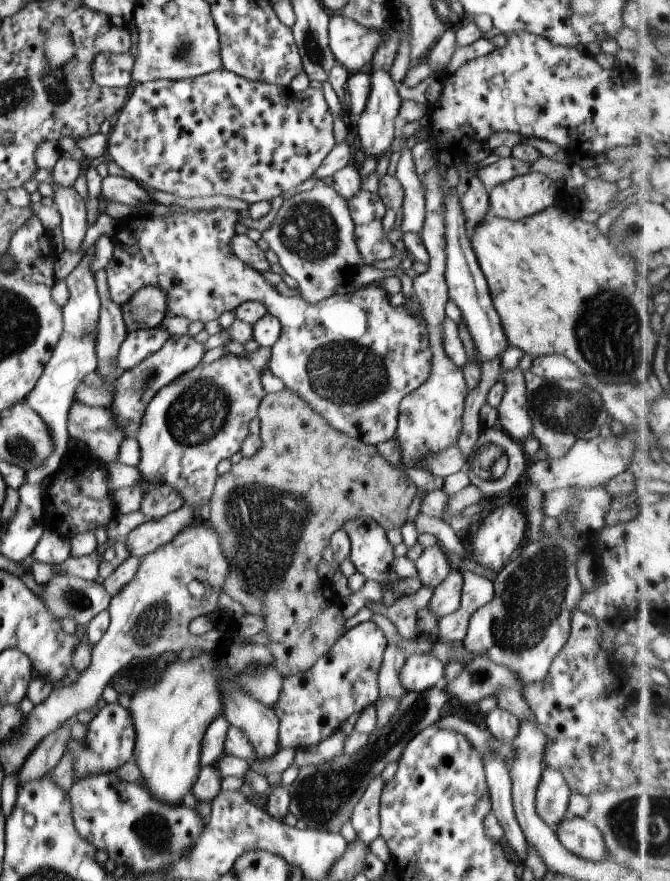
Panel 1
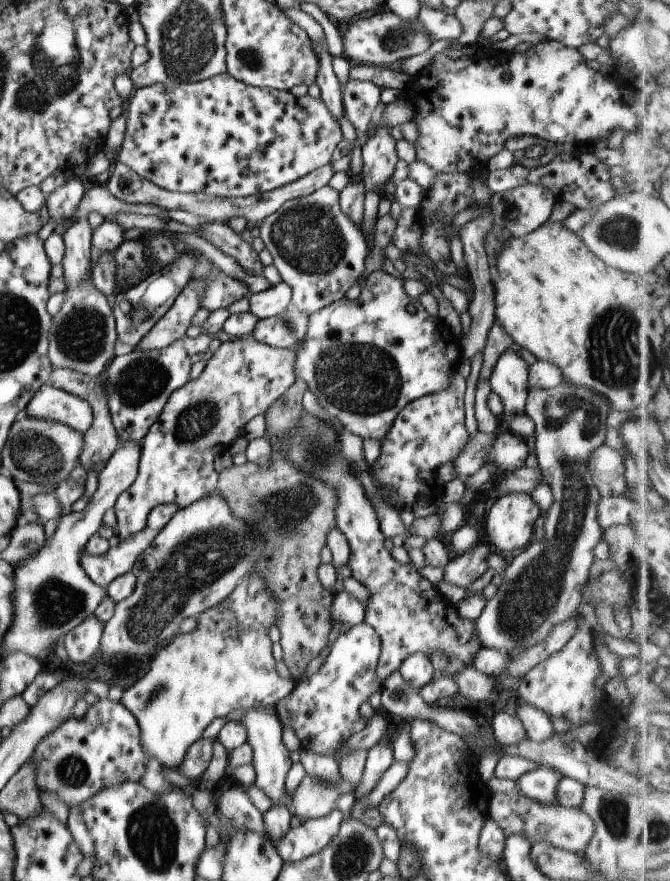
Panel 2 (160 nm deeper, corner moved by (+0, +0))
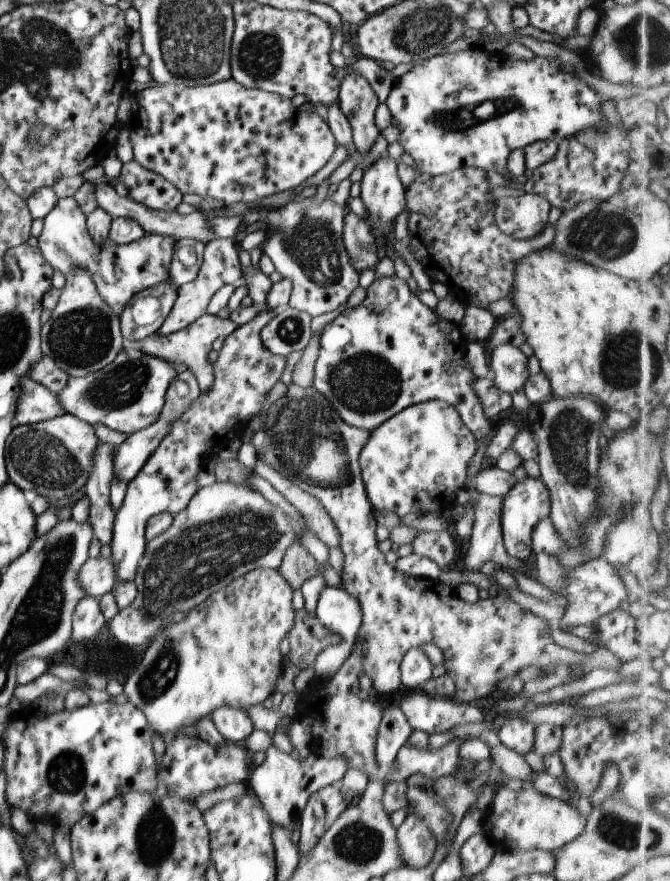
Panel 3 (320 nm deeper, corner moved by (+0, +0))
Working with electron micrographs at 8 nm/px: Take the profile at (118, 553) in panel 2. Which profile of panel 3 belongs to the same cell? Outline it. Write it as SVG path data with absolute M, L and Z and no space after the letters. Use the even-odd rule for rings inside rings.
M110 557L88 558L78 570L78 585L85 595L101 598L114 586L114 568Z

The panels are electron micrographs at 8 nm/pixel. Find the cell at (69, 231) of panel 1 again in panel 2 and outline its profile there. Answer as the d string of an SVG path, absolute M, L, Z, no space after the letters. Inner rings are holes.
M85 218L67 226L62 234L64 254L62 272L64 299L57 314L50 320L47 358L53 368L71 369L97 377L115 356L116 330L110 300L92 283L90 273L90 236L92 230Z

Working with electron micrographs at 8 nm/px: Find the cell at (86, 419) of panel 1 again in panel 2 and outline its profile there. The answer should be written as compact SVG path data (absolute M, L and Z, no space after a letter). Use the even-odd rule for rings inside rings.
M49 382L42 384L32 396L32 399L24 408L27 417L35 417L50 421L57 421L61 424L70 426L73 430L83 434L92 423L92 410L87 401L75 395L69 394L64 390L55 388Z

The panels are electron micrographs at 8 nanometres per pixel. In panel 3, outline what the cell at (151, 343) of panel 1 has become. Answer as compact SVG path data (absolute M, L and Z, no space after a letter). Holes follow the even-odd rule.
M233 237L212 238L204 244L202 250L202 261L195 278L188 283L182 284L176 292L174 303L172 304L169 314L161 323L157 333L160 335L177 332L186 326L189 326L196 318L199 318L206 312L206 306L213 293L223 285L236 285L242 274L240 271L239 261L237 260L240 243Z

